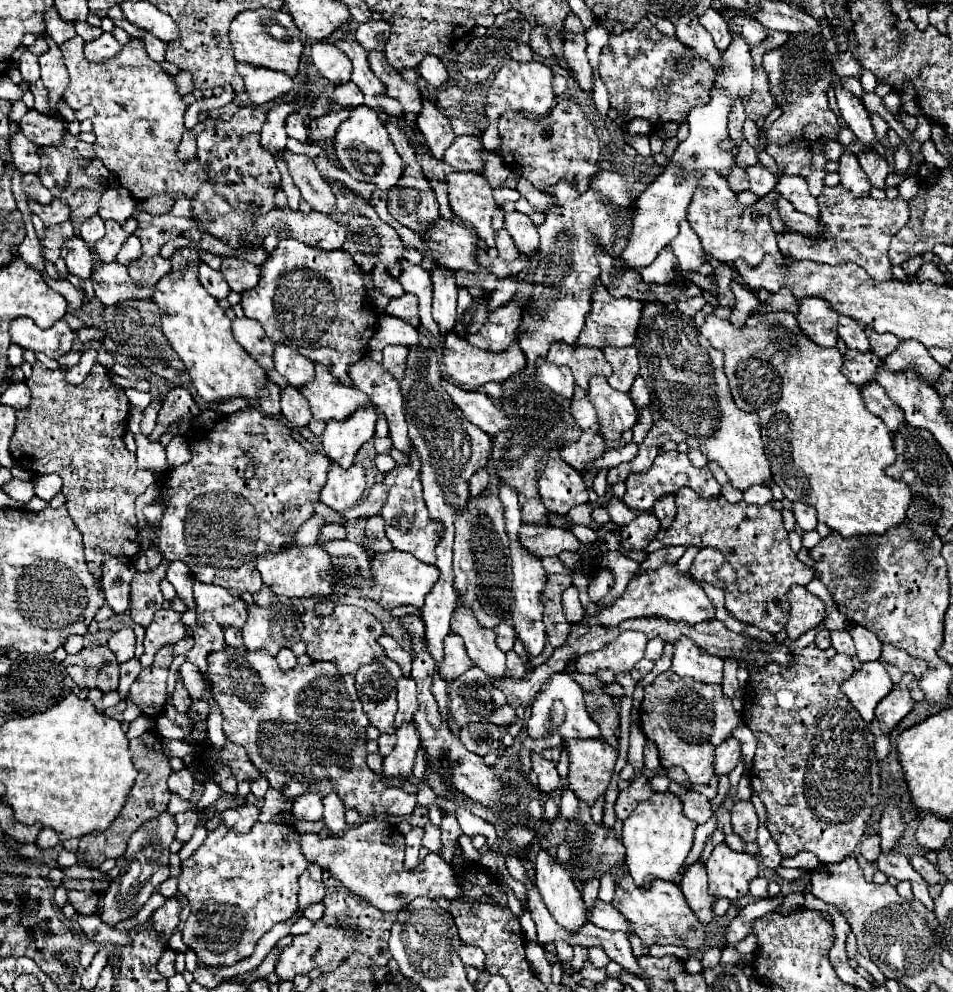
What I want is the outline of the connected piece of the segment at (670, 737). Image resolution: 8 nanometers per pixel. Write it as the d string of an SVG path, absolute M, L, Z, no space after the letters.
M666 671L656 675L656 679L644 687L644 701L640 705L640 723L646 737L658 745L662 767L678 765L688 773L692 783L708 783L710 777L715 774L716 745L722 743L722 739L726 739L742 723L742 719L740 713L734 711L732 699L724 697L720 685L706 685L694 679L682 679L674 671Z

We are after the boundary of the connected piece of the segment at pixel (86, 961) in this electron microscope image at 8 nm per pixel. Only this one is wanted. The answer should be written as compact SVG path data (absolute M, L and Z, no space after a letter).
M86 943L86 945L82 947L82 951L80 951L80 965L83 968L86 969L90 967L96 951L98 951L98 945L96 945L96 943Z

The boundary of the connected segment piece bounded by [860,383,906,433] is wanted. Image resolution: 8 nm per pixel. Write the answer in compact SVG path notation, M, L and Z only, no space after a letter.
M866 383L862 389L862 399L866 403L866 409L874 415L878 415L886 427L894 433L898 429L902 429L902 425L906 425L906 421L902 419L902 411L898 411L898 407L894 407L894 403L890 403L890 399L886 399L886 391L882 391L882 387L878 387L878 383Z

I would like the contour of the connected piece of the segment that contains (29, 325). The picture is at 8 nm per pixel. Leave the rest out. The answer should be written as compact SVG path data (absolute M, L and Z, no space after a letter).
M14 319L10 325L12 343L30 349L34 353L44 353L50 359L58 359L72 349L74 331L68 327L66 321L56 321L48 329L40 329L32 319Z

